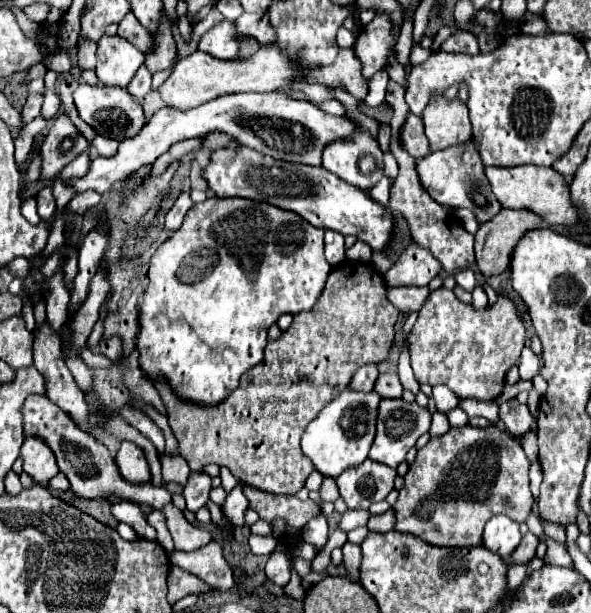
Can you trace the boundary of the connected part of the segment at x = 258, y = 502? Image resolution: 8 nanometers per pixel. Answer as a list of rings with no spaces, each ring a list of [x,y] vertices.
[[[244,485],[244,495],[260,519],[270,523],[272,519],[282,517],[286,521],[286,531],[302,529],[312,517],[320,515],[320,505],[312,499],[300,501],[298,497],[278,497],[248,485]]]

